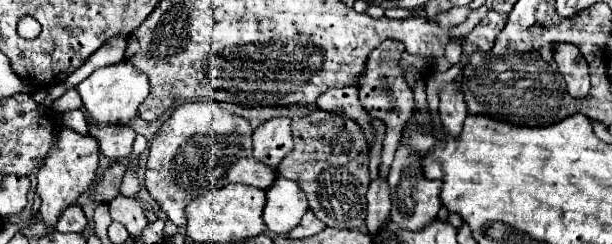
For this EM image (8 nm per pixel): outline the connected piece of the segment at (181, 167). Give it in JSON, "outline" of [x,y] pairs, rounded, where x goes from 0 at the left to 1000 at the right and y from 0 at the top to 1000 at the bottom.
{"outline":[[[345,418],[296,426],[263,508],[243,615],[237,770],[283,918],[302,926],[302,844],[335,803],[335,787],[358,779],[381,746],[423,779],[436,779],[446,754],[453,705],[413,648],[410,549],[413,533],[400,484],[364,459]]]}

